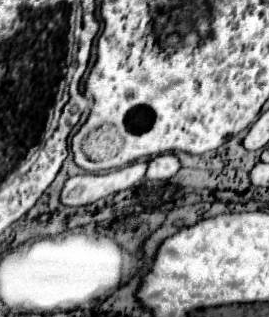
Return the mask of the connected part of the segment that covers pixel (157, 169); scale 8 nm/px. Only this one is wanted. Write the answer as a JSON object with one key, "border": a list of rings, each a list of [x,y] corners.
{"border":[[[163,153],[157,155],[149,161],[149,169],[147,169],[147,179],[169,179],[173,177],[181,167],[181,161],[173,155],[173,153]]]}

